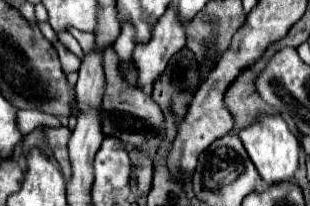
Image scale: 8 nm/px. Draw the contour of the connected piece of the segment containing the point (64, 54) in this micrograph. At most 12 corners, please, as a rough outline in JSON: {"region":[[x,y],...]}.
{"region":[[55,43],[63,71],[75,73],[81,69],[79,57],[69,53],[61,43]]}

